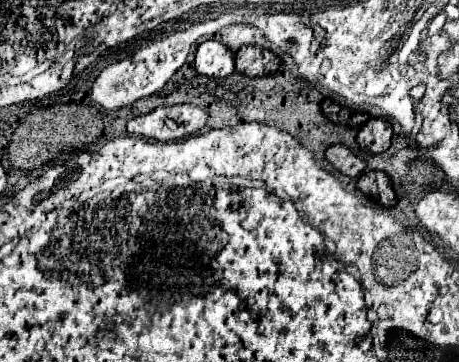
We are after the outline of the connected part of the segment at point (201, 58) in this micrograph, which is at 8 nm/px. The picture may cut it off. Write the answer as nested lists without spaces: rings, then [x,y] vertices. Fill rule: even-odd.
[[[210,39],[198,45],[194,67],[200,75],[228,77],[234,71],[234,55],[226,45]]]

